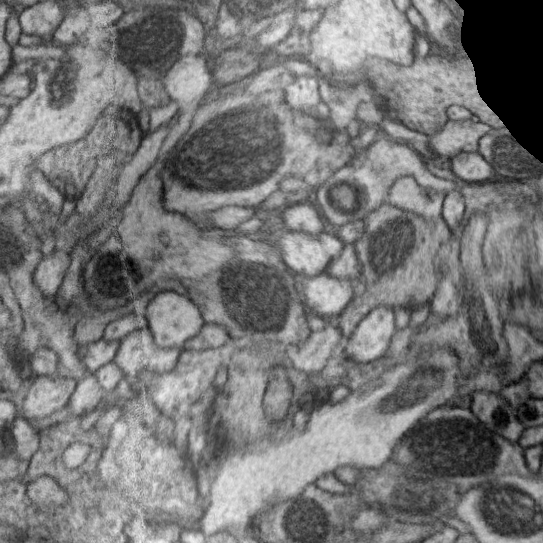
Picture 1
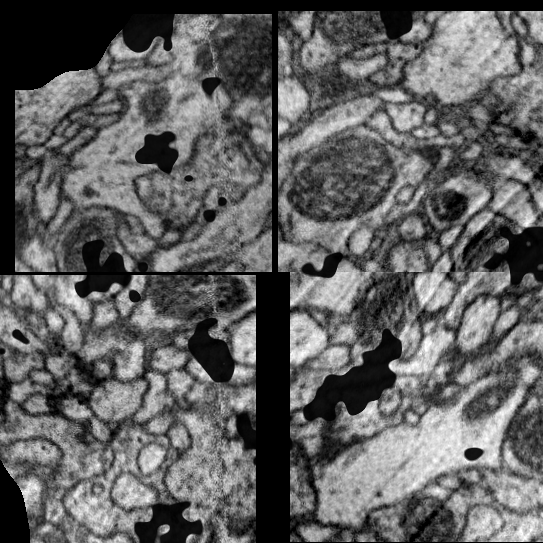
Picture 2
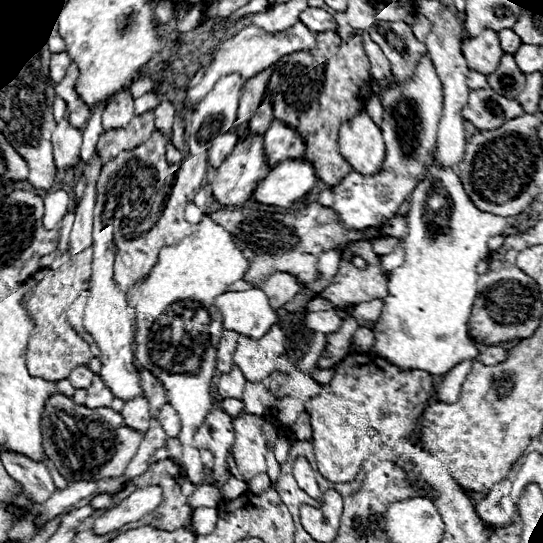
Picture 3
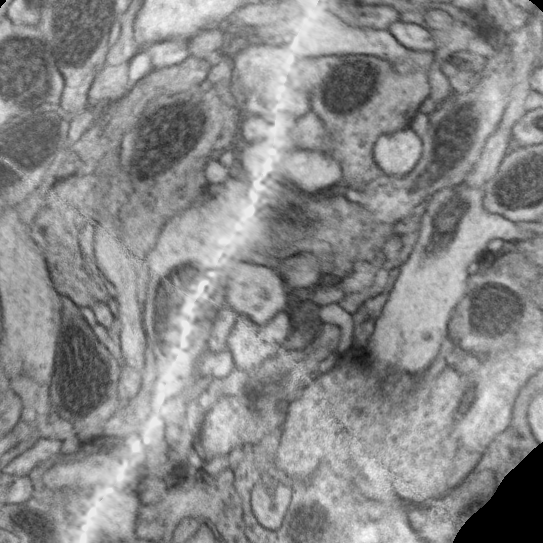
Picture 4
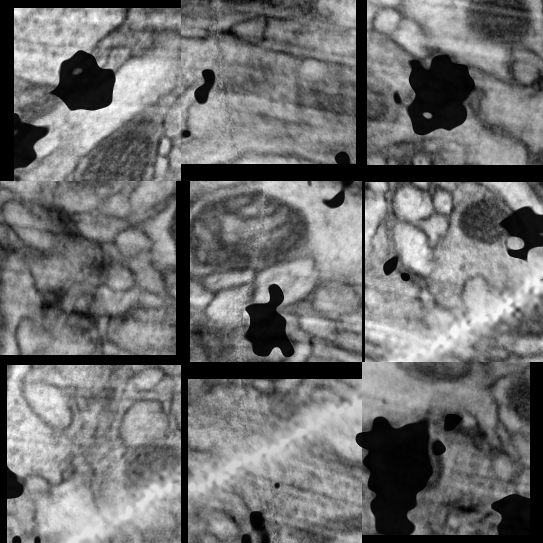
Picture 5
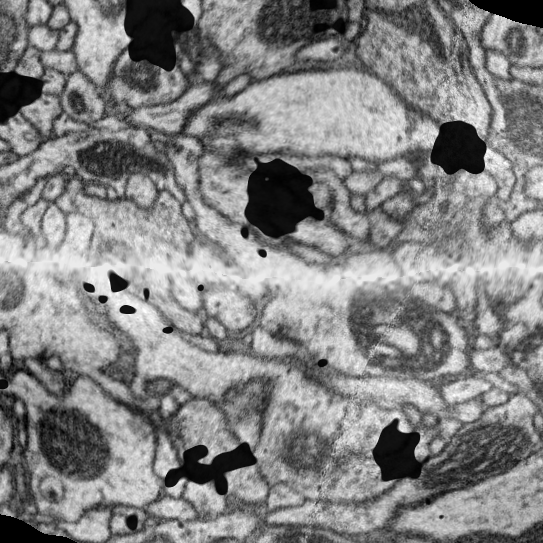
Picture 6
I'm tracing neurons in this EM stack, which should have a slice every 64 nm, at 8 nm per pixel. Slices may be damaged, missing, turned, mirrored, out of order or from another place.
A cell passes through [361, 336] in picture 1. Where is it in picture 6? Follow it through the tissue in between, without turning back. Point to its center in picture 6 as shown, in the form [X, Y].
[141, 189]

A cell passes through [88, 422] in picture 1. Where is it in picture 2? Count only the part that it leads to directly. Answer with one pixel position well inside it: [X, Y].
[160, 425]

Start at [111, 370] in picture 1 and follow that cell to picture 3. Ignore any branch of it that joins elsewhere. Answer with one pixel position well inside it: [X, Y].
[256, 399]

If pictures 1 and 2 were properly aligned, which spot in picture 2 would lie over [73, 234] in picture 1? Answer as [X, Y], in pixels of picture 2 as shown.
[178, 259]

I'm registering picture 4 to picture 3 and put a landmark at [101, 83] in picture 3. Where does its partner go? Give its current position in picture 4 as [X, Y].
[164, 20]

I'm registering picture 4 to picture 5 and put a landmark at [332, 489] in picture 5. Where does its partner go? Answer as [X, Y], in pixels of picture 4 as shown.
[428, 402]

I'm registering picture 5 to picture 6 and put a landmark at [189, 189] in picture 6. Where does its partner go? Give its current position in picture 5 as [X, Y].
[433, 325]

